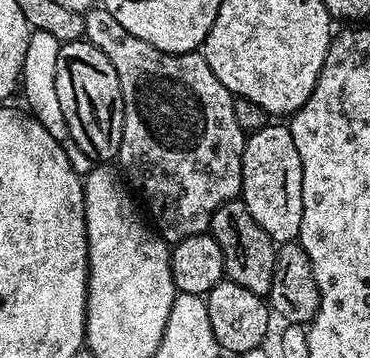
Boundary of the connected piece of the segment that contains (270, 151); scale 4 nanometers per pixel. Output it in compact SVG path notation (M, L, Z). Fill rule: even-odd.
M269 124L244 141L241 200L272 242L298 239L303 215L303 173L297 144L293 144L293 136L286 125Z

